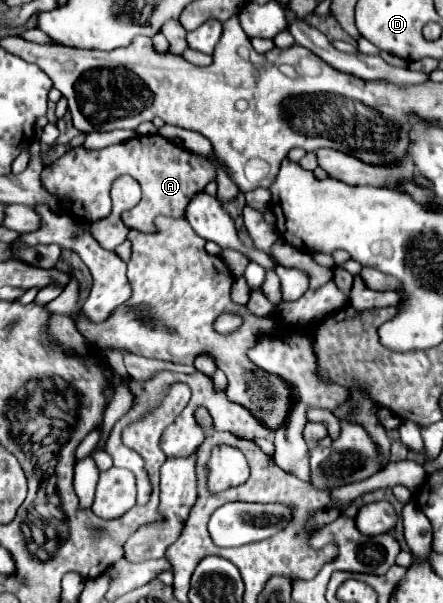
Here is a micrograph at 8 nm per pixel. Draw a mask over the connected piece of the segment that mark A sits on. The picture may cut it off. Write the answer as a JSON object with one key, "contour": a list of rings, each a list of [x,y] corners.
{"contour":[[[152,134],[152,136],[134,136],[132,140],[106,146],[102,150],[86,150],[84,146],[74,146],[58,160],[54,160],[50,166],[44,166],[42,184],[46,186],[48,192],[58,196],[62,194],[74,200],[72,206],[74,218],[82,222],[96,222],[112,212],[110,188],[114,180],[120,178],[122,174],[132,176],[142,186],[142,200],[134,206],[134,210],[128,210],[122,216],[128,228],[136,228],[140,232],[154,232],[156,216],[170,216],[170,218],[184,216],[188,200],[216,178],[212,162],[184,148],[174,146],[168,138],[160,134]]]}

